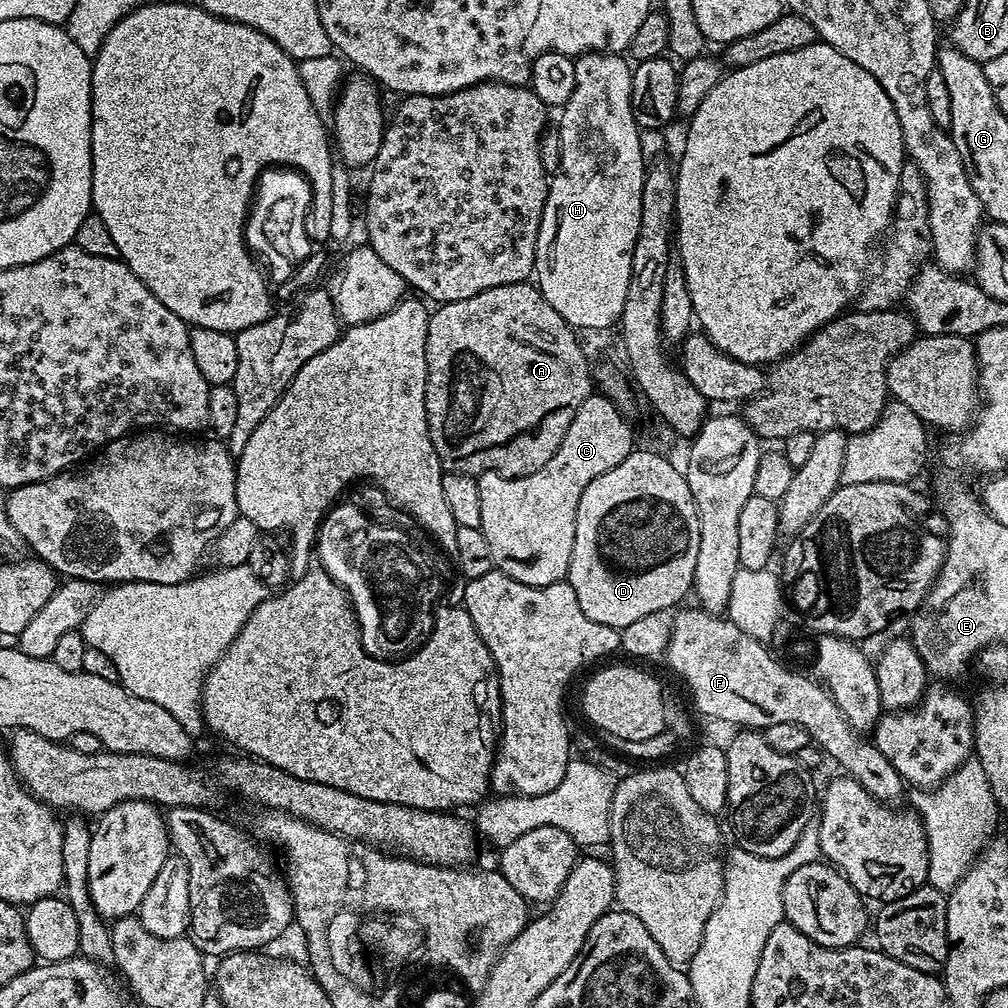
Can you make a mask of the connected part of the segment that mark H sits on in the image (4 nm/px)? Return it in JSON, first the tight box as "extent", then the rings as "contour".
{"extent":[534,52,646,330],"contour":[[[584,52],[575,57],[574,90],[570,98],[563,104],[560,113],[560,171],[551,177],[546,194],[546,202],[542,210],[542,222],[538,226],[538,242],[536,243],[536,266],[534,283],[540,293],[562,314],[562,318],[573,330],[580,328],[608,328],[619,321],[622,306],[626,306],[626,290],[630,286],[630,258],[634,250],[634,242],[638,242],[638,222],[642,222],[642,182],[646,171],[646,159],[639,145],[640,127],[636,124],[632,109],[632,70],[633,65],[616,52]]]}

